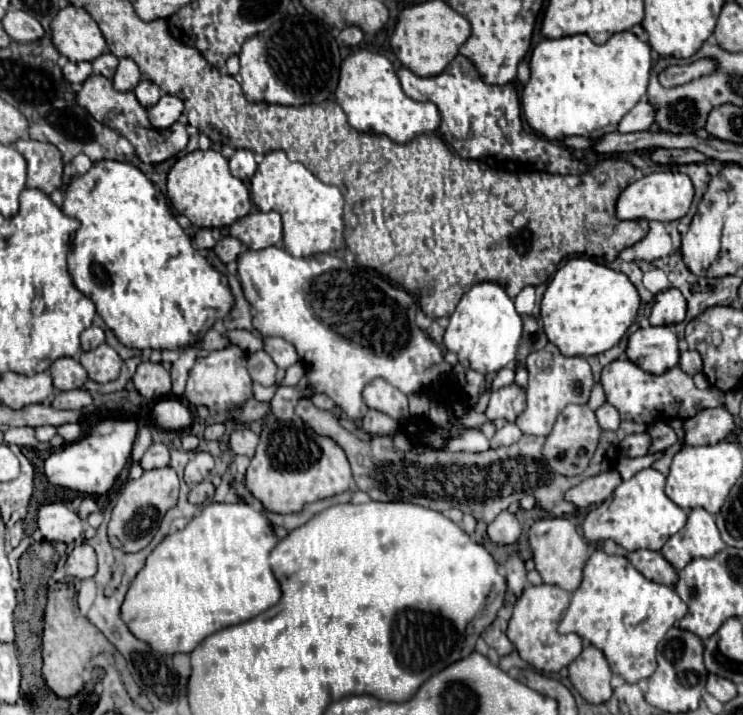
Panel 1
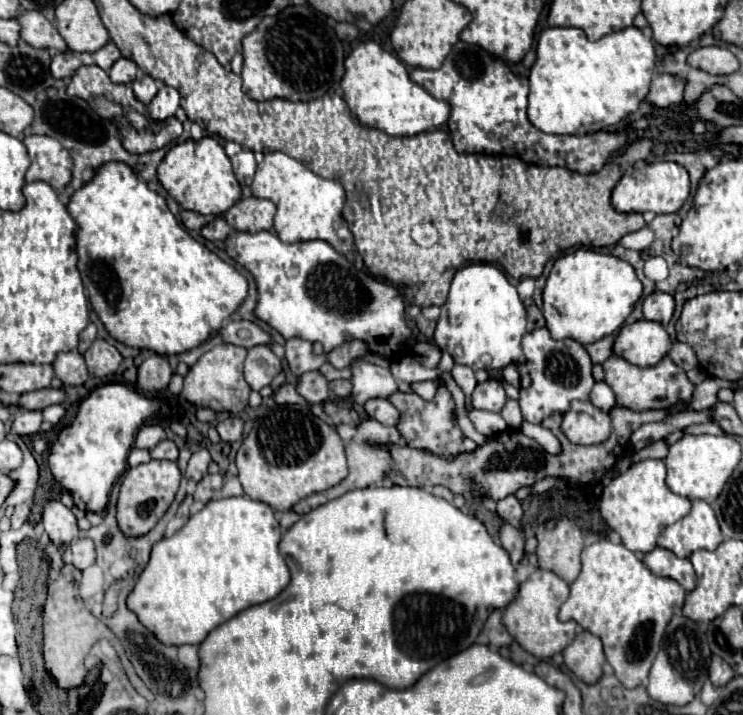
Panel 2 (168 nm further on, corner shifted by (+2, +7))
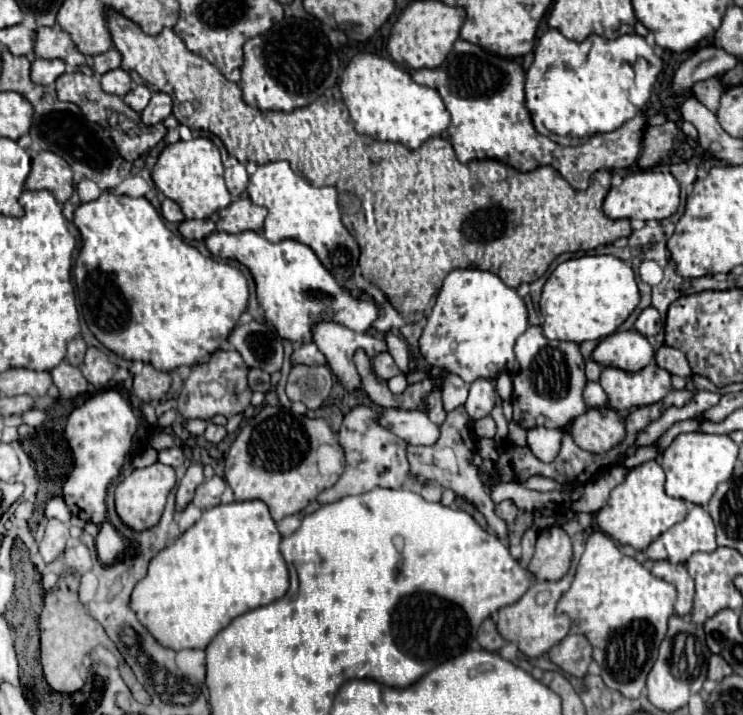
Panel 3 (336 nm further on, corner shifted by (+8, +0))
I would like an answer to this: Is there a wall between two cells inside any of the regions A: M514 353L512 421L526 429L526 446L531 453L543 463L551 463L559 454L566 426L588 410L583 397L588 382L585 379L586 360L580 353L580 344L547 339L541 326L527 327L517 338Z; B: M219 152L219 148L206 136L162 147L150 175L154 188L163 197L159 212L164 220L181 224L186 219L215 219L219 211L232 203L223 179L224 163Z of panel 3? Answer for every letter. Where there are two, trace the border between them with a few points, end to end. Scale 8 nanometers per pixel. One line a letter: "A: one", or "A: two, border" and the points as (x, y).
A: two, border (565, 429), (563, 427), (533, 426), (526, 430)
B: two, border (163, 197), (170, 198), (186, 218)

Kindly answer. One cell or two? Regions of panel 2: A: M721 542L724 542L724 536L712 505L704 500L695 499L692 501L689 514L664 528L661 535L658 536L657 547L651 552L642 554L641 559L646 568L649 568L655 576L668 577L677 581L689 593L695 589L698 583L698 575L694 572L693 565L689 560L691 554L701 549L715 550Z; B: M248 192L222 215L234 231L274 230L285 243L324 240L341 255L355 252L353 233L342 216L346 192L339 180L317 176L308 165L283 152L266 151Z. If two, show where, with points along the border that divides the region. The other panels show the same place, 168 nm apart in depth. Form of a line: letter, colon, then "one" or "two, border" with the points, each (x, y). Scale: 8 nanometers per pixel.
A: two, border (657, 547), (664, 547), (679, 557), (686, 557), (688, 559)
B: two, border (246, 195), (249, 197), (255, 195), (266, 198), (274, 204), (273, 229)

